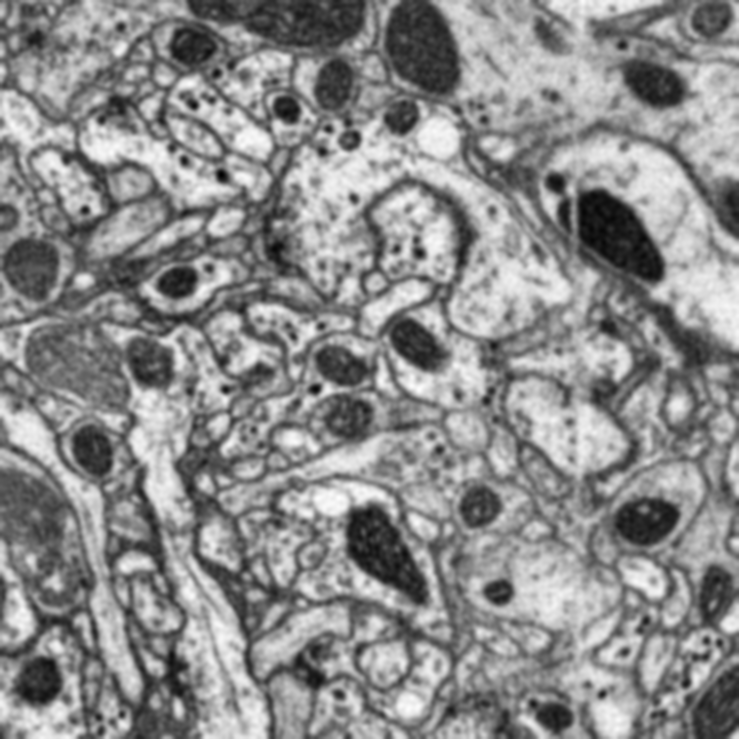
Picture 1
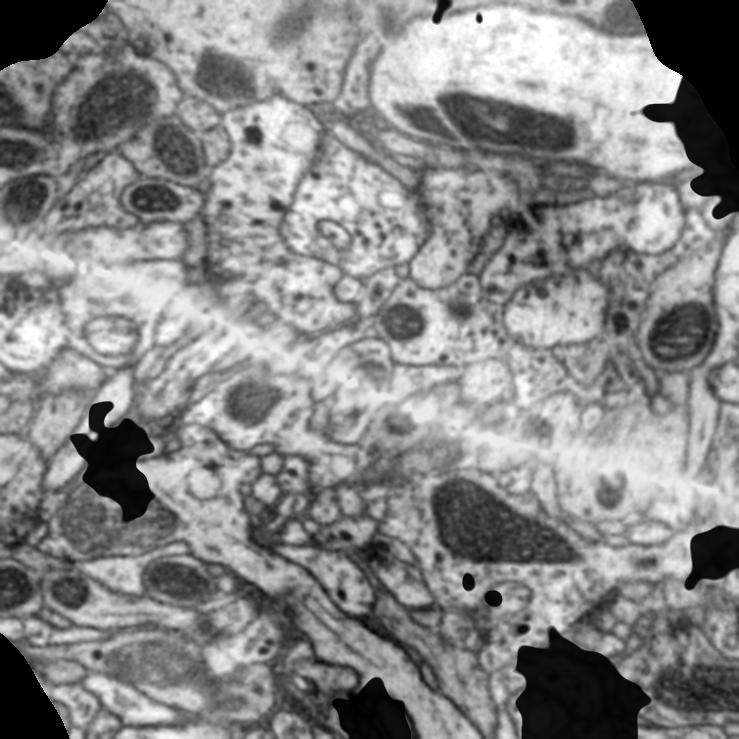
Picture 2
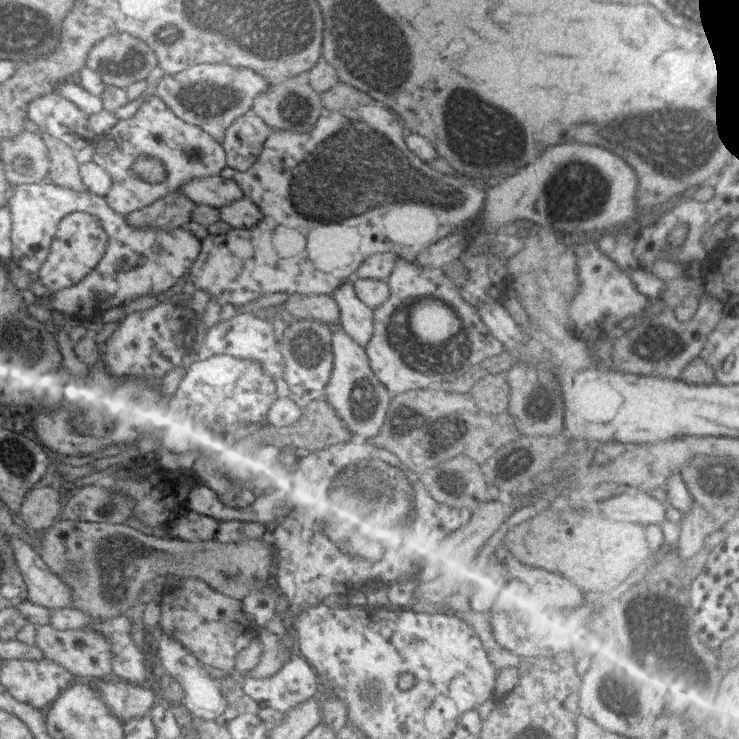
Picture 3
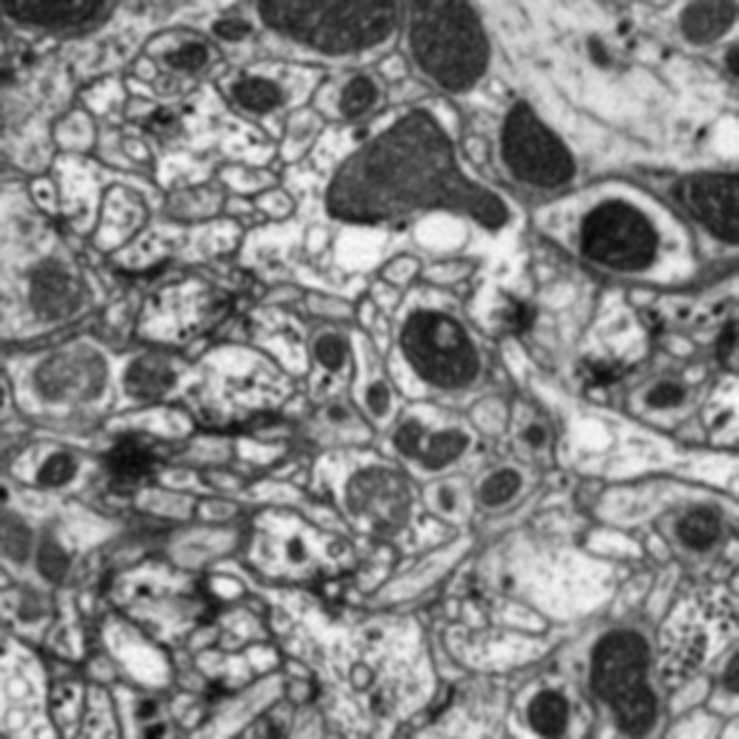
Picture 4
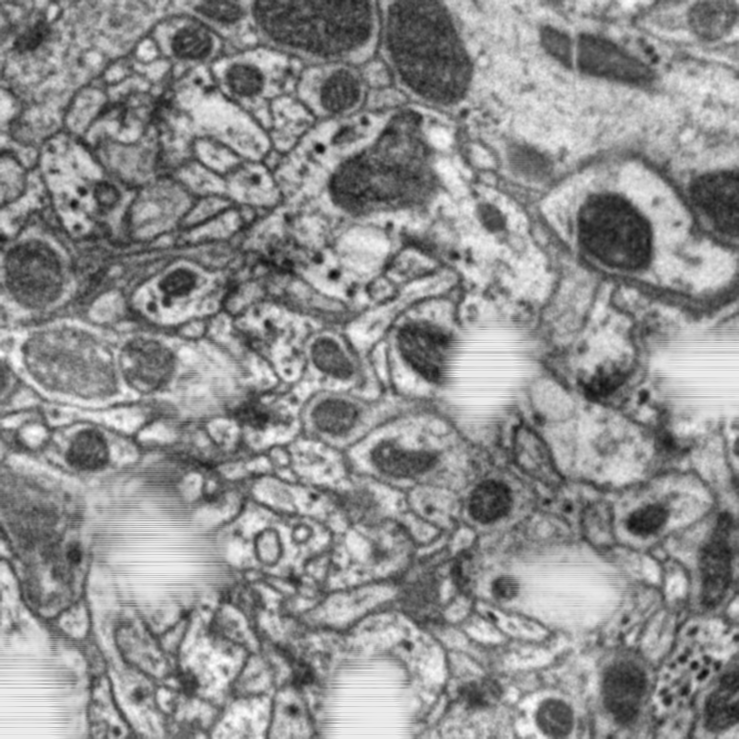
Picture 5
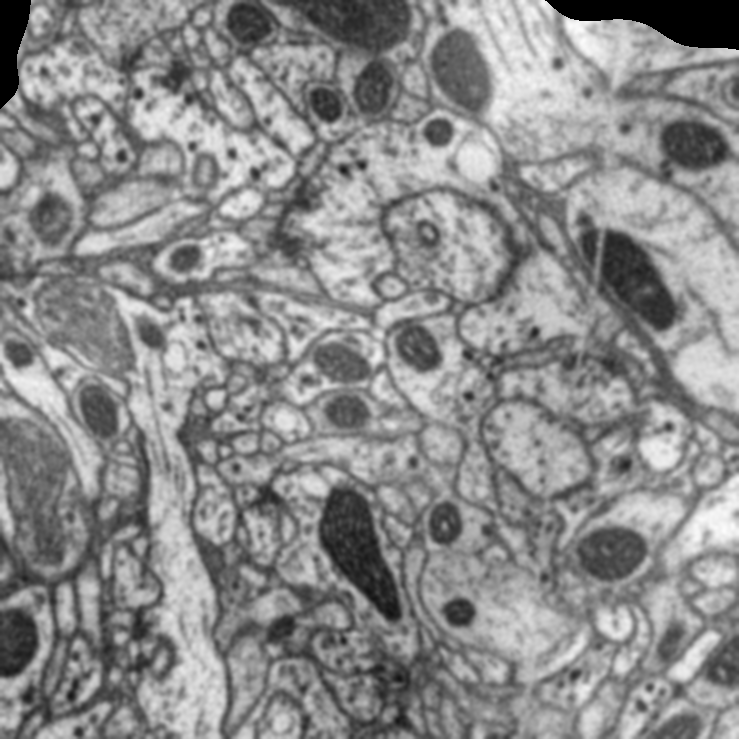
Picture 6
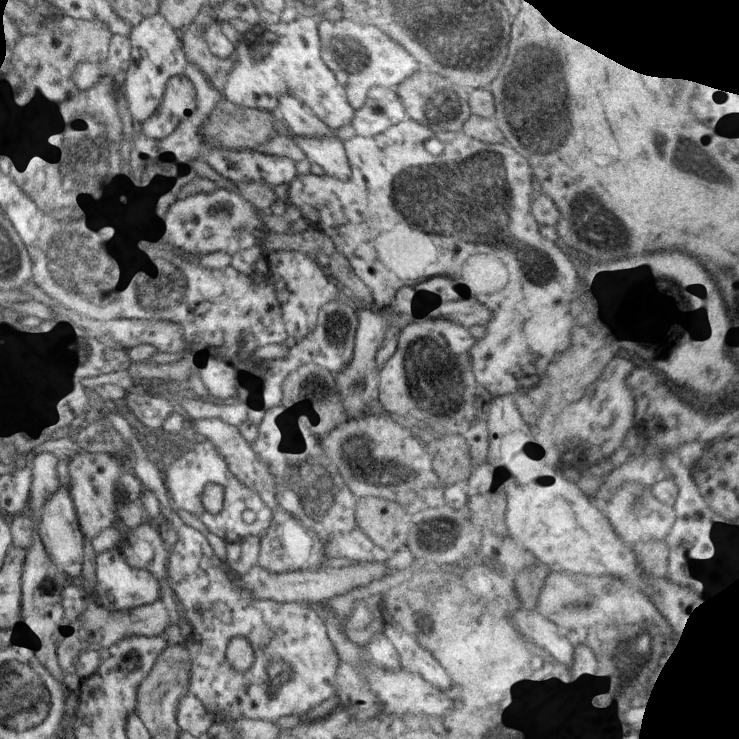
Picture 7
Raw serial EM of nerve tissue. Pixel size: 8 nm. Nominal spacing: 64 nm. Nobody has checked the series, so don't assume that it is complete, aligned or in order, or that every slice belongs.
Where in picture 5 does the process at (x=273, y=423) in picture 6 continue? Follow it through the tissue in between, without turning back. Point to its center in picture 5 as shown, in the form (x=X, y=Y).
(x=364, y=499)

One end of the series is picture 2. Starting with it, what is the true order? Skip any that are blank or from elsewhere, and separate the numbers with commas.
2, 6, 1, 5, 7, 4, 3

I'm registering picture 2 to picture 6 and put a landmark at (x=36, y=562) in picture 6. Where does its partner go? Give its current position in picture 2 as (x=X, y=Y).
(x=235, y=720)

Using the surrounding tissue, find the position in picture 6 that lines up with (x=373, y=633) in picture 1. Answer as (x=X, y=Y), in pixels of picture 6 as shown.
(x=337, y=623)

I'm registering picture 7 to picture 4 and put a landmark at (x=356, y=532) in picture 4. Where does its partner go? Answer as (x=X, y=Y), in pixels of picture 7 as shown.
(x=276, y=510)

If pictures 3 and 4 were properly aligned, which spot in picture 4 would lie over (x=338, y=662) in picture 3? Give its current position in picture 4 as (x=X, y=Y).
(x=304, y=645)

